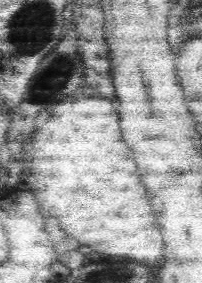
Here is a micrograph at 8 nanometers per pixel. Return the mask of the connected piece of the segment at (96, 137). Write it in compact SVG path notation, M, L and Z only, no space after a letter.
M72 94L66 102L58 102L52 106L52 112L50 112L50 118L46 120L46 124L34 132L36 136L32 138L32 162L30 162L30 174L26 176L25 188L30 188L38 200L38 206L40 206L40 212L42 216L52 216L60 222L60 228L78 240L78 244L82 246L90 246L94 248L94 252L100 252L100 254L106 254L106 256L126 256L138 264L148 264L148 266L154 266L160 256L162 256L162 236L160 236L160 230L156 226L156 220L154 220L154 214L152 214L152 208L150 208L150 202L148 202L148 194L146 194L146 188L138 176L138 170L136 170L136 164L134 164L134 158L132 158L132 152L128 150L128 146L124 144L122 140L122 134L120 134L120 124L118 124L118 110L114 106L114 102L108 102L104 98L88 98L88 96L82 96L82 94Z

